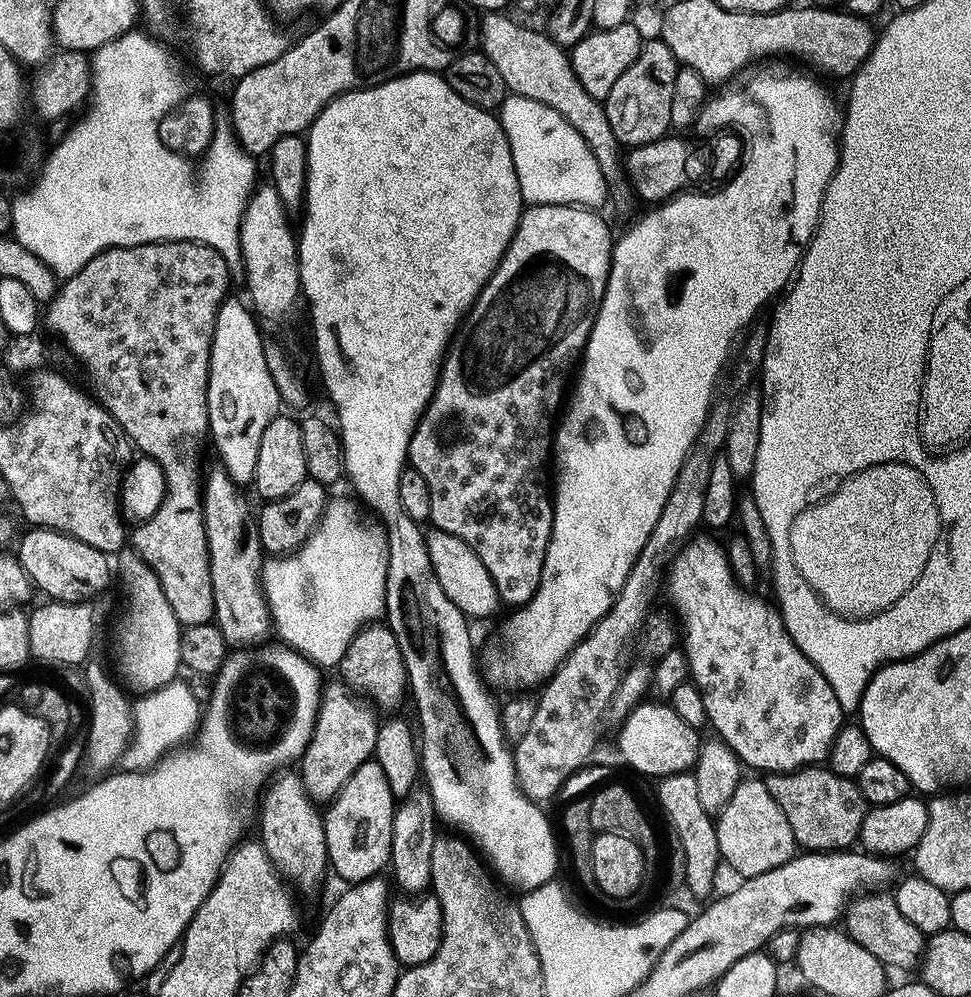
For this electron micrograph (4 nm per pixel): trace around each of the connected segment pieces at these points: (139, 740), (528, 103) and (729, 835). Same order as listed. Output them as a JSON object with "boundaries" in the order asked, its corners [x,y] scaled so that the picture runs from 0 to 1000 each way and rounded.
{"boundaries":[[[[182,680],[163,692],[145,697],[137,705],[137,731],[140,737],[124,757],[123,769],[131,774],[152,773],[178,752],[197,741],[205,730],[208,708],[199,692]]],[[[523,94],[514,105],[513,119],[525,142],[537,202],[545,206],[591,205],[609,209],[619,208],[625,202],[624,183],[609,150],[575,110],[548,98]]],[[[763,781],[752,804],[748,804],[748,808],[735,822],[743,864],[749,870],[751,867],[762,881],[789,877],[789,873],[805,869],[822,855],[818,832],[814,832],[814,824],[809,824],[805,808],[797,804],[797,796],[789,792],[787,782],[779,781],[781,782]]]]}

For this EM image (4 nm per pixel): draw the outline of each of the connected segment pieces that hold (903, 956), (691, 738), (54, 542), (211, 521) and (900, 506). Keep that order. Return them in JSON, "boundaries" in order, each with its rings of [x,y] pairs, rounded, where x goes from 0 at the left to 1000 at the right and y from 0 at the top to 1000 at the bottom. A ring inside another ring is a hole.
{"boundaries":[[[[898,893],[886,897],[874,906],[868,920],[868,930],[873,939],[884,945],[891,953],[896,953],[916,972],[939,971],[949,966],[952,960],[954,940],[945,929],[933,925],[933,920],[926,915],[922,898],[915,893]]],[[[658,705],[636,730],[639,758],[653,773],[663,778],[683,780],[708,774],[716,767],[721,755],[722,735],[702,724],[691,705],[676,705],[680,706]]],[[[36,528],[28,531],[30,534],[21,542],[21,554],[19,561],[23,572],[27,572],[30,582],[38,591],[46,594],[50,603],[67,602],[69,606],[80,606],[94,603],[94,598],[99,598],[111,586],[111,562],[112,555],[101,552],[97,548],[89,548],[75,538],[69,538],[67,534],[55,534],[48,530],[38,530]]],[[[219,468],[218,474],[213,474],[208,485],[210,498],[210,527],[212,528],[212,544],[214,545],[214,559],[216,560],[216,584],[220,592],[220,625],[239,648],[260,648],[271,643],[272,637],[278,634],[278,619],[276,605],[272,599],[272,592],[268,589],[268,567],[270,565],[270,551],[268,549],[268,535],[262,525],[262,518],[255,515],[255,502],[250,497],[248,486],[242,485],[230,469]]],[[[925,463],[907,464],[874,477],[855,496],[846,501],[840,507],[825,513],[822,520],[815,526],[812,546],[815,548],[815,556],[823,574],[830,580],[837,594],[849,603],[854,613],[858,613],[870,620],[893,621],[919,609],[938,592],[941,584],[952,575],[954,564],[961,557],[961,549],[969,538],[969,533],[968,513],[965,510],[960,488],[956,485],[953,478],[949,476],[946,470]]]]}

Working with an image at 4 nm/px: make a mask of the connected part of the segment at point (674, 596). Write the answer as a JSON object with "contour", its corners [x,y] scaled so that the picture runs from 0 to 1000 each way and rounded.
{"contour":[[[714,537],[693,559],[686,574],[686,592],[688,588],[688,598],[700,613],[698,626],[702,631],[709,677],[723,696],[731,730],[756,752],[763,767],[770,769],[771,766],[787,774],[783,776],[820,774],[852,763],[859,740],[871,722],[870,712],[855,684],[816,643],[802,613],[794,605],[791,607],[766,595],[769,593],[754,574],[747,547],[721,537]]]}

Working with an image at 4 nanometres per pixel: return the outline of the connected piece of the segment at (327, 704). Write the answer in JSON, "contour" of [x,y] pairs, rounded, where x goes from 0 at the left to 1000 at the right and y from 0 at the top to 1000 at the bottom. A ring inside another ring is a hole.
{"contour":[[[347,684],[333,687],[325,727],[319,744],[307,763],[307,777],[315,788],[318,800],[326,804],[341,803],[348,792],[356,788],[360,776],[365,776],[369,768],[384,761],[386,740],[389,739],[391,730],[387,718],[389,719],[388,711],[357,686]]]}

